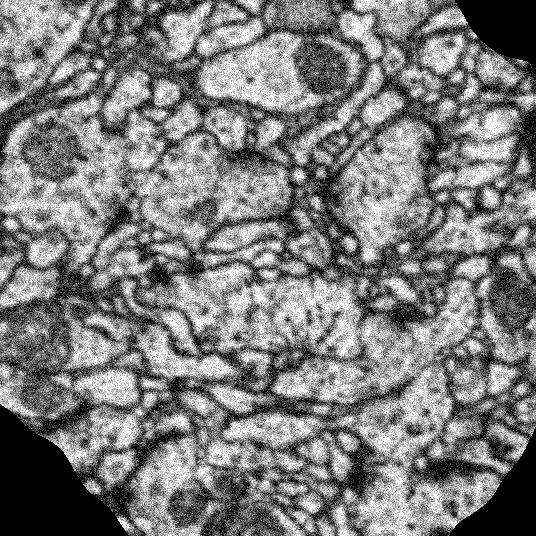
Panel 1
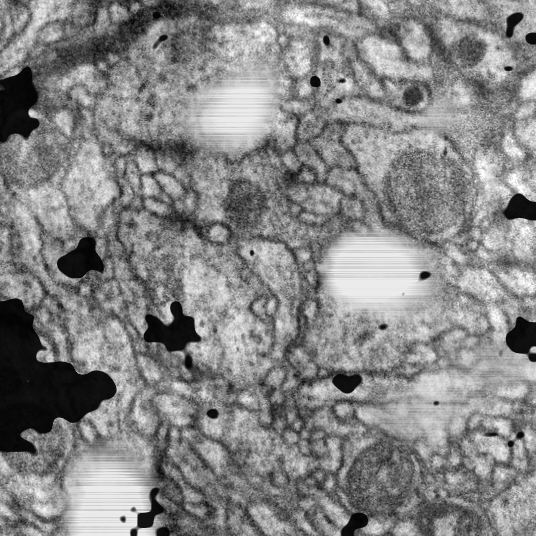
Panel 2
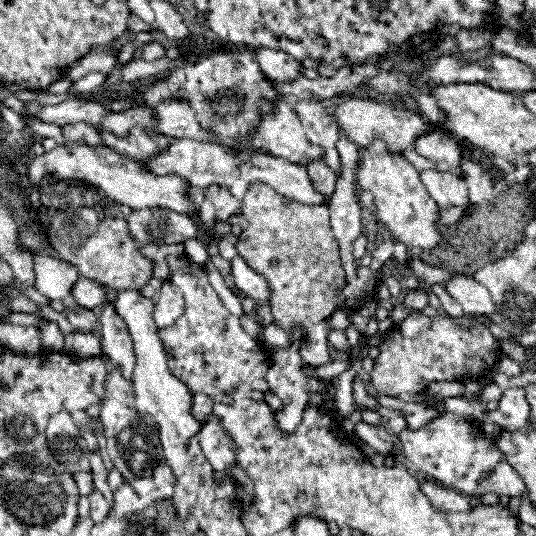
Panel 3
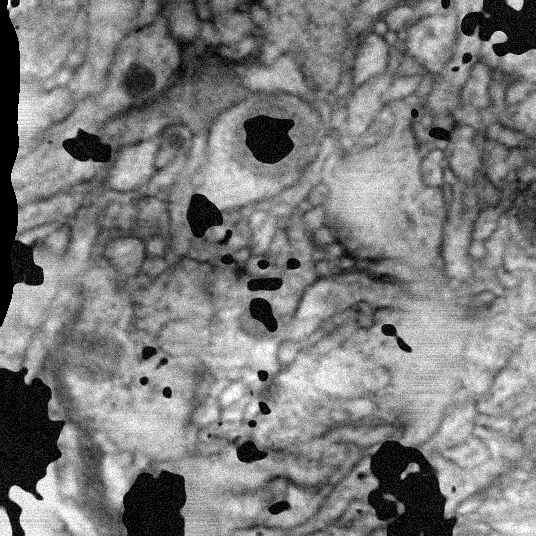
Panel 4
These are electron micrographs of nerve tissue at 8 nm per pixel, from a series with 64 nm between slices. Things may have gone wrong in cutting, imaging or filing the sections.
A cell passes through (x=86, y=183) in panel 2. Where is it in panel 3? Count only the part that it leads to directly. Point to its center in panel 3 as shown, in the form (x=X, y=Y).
(x=157, y=393)

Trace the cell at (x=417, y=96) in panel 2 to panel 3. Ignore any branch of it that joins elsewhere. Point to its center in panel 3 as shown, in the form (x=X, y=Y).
(x=437, y=147)

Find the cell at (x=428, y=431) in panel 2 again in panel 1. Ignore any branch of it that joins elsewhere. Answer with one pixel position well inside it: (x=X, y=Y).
(x=492, y=198)

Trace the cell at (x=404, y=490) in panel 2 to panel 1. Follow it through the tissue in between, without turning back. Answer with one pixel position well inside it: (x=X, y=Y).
(x=509, y=316)

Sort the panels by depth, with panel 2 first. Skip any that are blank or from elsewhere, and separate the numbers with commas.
2, 4, 1, 3

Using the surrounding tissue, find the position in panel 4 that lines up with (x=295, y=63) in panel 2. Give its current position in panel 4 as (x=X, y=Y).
(x=128, y=253)

